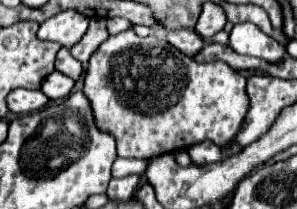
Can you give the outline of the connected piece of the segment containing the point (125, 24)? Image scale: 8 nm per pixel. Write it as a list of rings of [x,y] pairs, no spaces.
[[[112,18],[107,19],[106,27],[109,35],[116,35],[121,31],[130,29],[133,24],[130,23],[127,19],[124,18]]]

